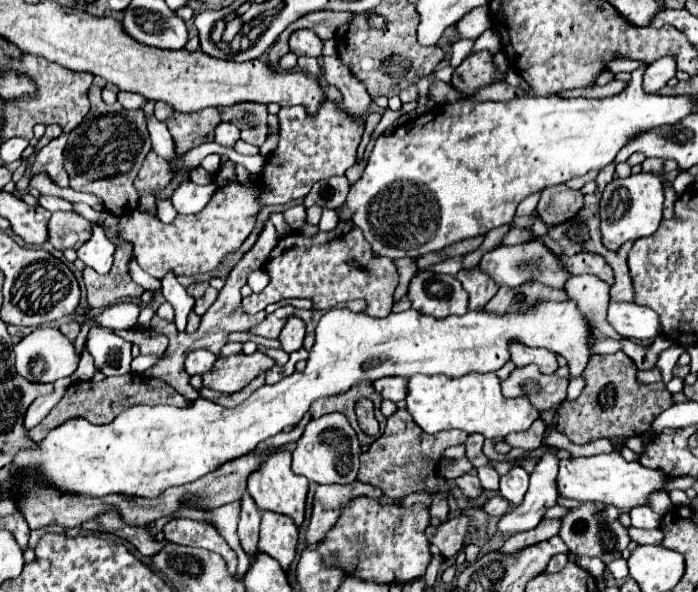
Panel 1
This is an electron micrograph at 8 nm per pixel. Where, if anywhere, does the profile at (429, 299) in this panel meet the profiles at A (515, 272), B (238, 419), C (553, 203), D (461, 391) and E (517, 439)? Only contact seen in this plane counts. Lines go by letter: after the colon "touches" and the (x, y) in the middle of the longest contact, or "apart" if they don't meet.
A: apart
B: touches (438, 317)
C: apart
D: apart
E: apart

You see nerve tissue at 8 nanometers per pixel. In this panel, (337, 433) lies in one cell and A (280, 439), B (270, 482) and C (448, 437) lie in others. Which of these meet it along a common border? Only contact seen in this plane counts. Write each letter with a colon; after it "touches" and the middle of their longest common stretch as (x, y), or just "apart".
A: touches (302, 432)
B: touches (293, 471)
C: touches (359, 465)

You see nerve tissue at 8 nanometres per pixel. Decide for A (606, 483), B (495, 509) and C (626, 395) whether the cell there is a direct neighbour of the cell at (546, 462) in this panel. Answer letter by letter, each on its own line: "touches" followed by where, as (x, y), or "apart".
A: touches (556, 476)
B: touches (505, 513)
C: apart

